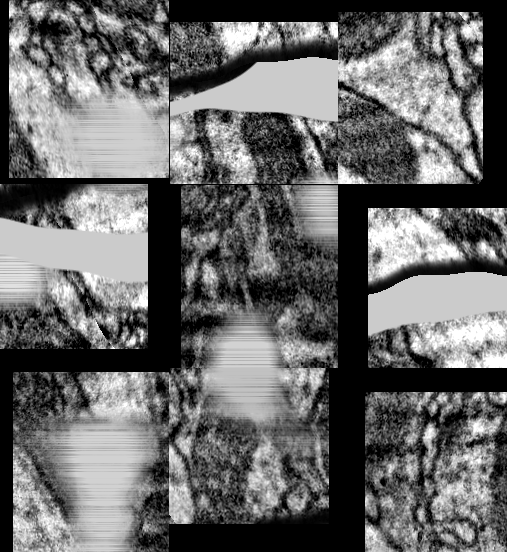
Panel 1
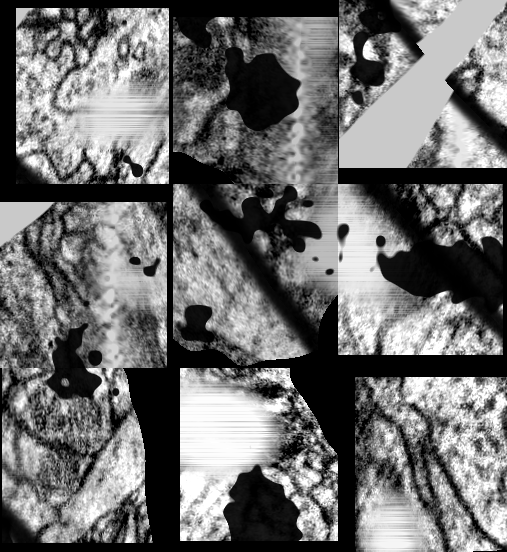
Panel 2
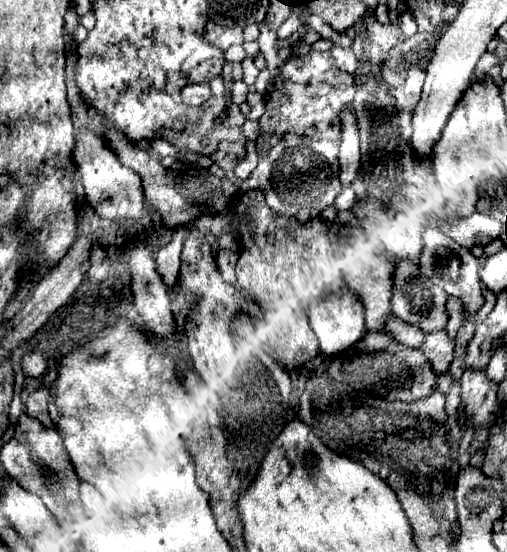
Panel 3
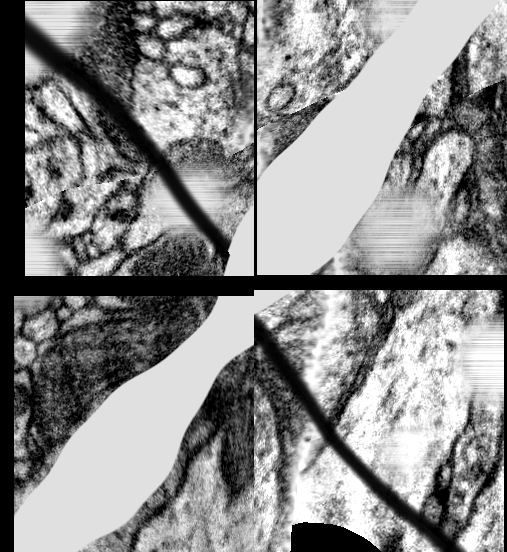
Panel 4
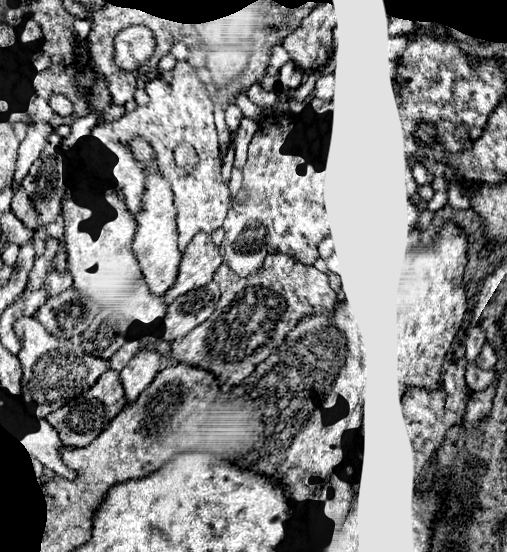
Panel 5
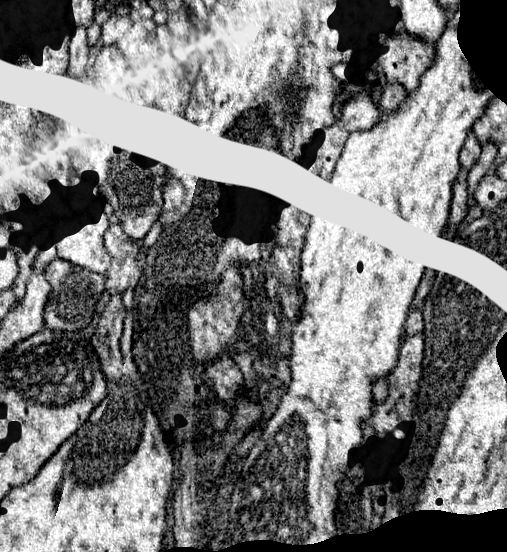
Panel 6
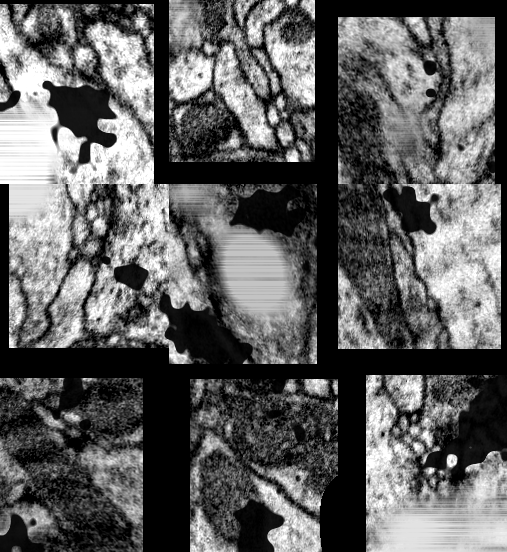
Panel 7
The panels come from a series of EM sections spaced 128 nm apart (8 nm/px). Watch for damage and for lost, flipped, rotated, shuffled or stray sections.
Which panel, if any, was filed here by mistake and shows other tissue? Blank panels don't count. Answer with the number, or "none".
none

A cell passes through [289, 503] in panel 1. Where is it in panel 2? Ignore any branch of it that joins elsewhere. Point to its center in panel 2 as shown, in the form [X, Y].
[483, 194]

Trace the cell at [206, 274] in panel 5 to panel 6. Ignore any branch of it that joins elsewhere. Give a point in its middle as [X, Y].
[25, 320]

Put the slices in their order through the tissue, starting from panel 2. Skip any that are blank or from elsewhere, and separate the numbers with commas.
2, 5, 3, 4, 7, 6, 1

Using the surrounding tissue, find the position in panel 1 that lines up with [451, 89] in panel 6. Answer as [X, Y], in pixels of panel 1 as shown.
[388, 238]

